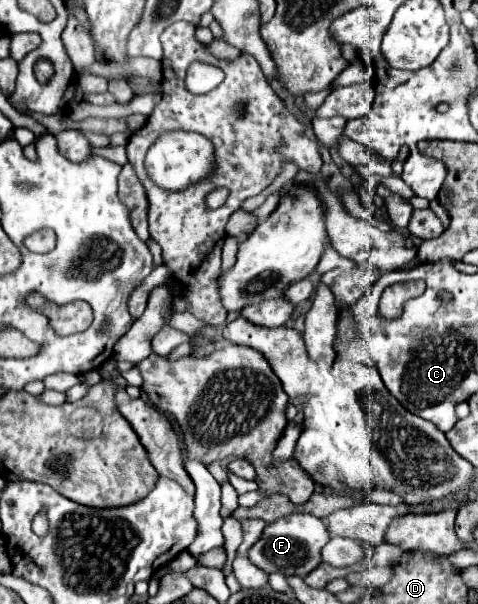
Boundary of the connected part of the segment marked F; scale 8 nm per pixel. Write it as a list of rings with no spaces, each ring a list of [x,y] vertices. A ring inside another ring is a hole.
[[[291,513],[267,525],[261,537],[249,547],[247,557],[251,563],[255,563],[267,573],[283,573],[285,577],[291,577],[291,575],[305,577],[315,567],[321,565],[321,547],[327,541],[329,541],[327,525],[321,519],[307,513]]]

